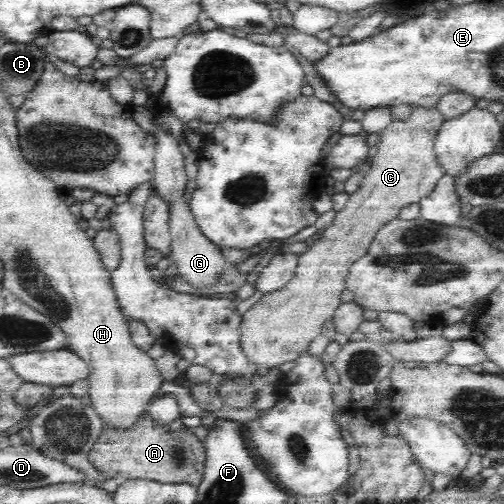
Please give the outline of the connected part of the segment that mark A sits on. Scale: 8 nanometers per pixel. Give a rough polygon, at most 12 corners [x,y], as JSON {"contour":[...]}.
{"contour":[[181,419],[103,426],[87,456],[119,483],[198,487],[205,448]]}

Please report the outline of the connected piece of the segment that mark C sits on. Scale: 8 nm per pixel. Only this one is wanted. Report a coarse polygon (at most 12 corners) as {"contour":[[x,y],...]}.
{"contour":[[441,110],[379,134],[371,167],[290,282],[241,316],[250,363],[308,352],[351,265],[434,190]]}

